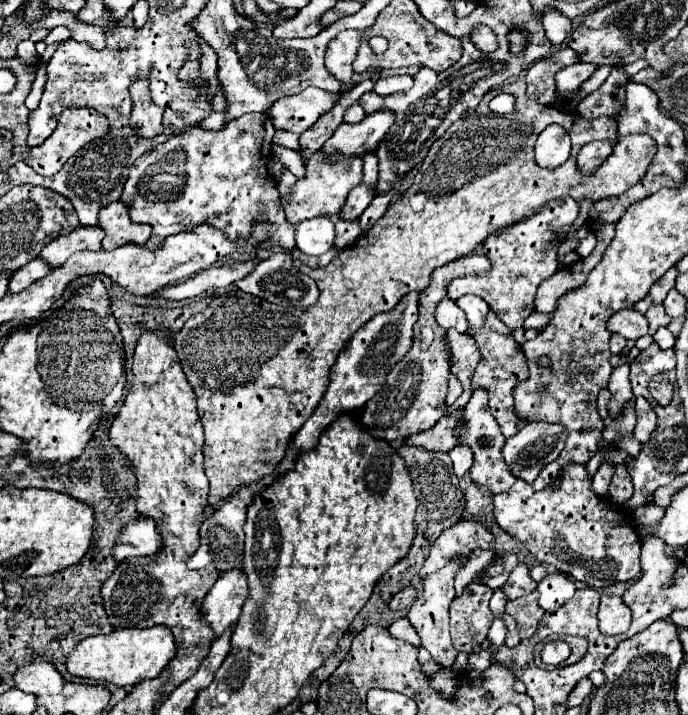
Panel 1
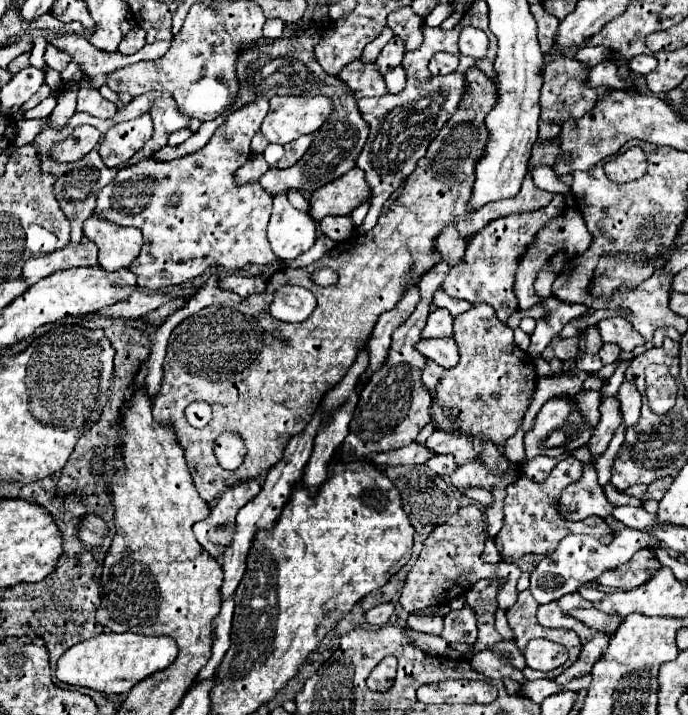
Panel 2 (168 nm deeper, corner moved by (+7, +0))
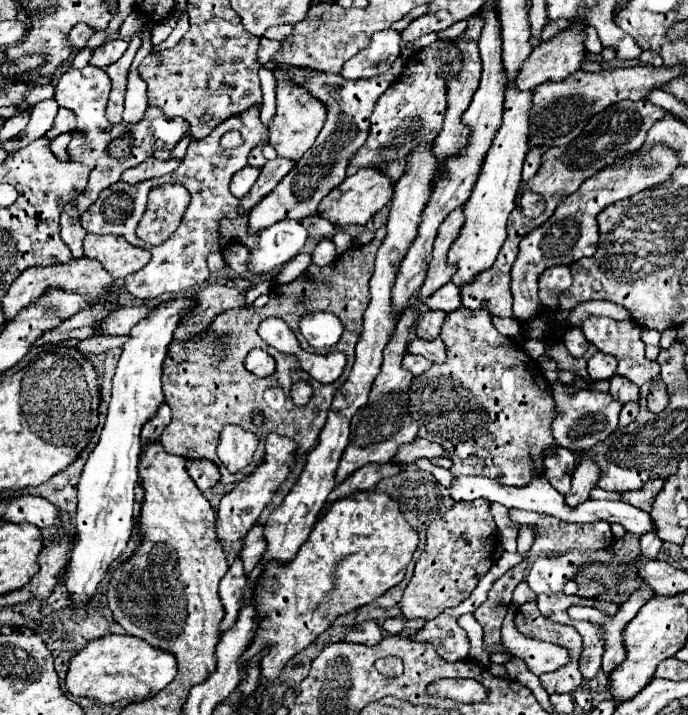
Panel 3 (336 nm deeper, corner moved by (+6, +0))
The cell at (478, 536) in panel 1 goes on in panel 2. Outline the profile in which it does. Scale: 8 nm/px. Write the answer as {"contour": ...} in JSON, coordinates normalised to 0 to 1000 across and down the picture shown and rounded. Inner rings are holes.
{"contour":[[[690,706],[670,709],[647,731],[635,734],[626,743],[626,748],[615,757],[615,771],[609,773],[609,782],[603,785],[600,796],[592,804],[592,813],[580,838],[583,846],[592,855],[618,852],[624,846],[641,846],[658,835],[667,835],[690,813],[725,810],[731,813],[731,820],[722,832],[724,850],[737,853],[744,849],[751,841],[751,810],[757,804],[757,796],[749,787],[719,787],[719,790],[702,787],[699,772],[708,752],[702,715]]]}

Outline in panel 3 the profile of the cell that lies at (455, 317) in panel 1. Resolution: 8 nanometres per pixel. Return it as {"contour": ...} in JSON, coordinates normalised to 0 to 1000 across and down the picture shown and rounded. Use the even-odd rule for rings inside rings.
{"contour":[[[613,435],[608,441],[608,449],[605,449],[605,469],[613,471],[613,474],[634,474],[640,469],[640,457],[642,457],[642,449],[645,449],[648,438],[645,435]]]}

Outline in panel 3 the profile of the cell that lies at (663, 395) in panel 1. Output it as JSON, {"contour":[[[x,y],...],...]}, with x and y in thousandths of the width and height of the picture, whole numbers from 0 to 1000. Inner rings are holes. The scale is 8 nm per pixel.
{"contour":[[[855,443],[846,452],[846,463],[855,474],[855,480],[860,480],[869,491],[890,497],[898,502],[898,524],[922,533],[927,541],[942,536],[942,533],[953,533],[956,530],[956,508],[951,505],[951,522],[945,522],[945,505],[936,497],[936,477],[930,474],[930,457],[922,449],[892,449],[884,443]]]}

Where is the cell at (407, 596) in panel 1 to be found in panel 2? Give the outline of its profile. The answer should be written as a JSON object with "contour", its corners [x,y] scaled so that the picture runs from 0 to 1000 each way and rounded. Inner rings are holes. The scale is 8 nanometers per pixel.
{"contour":[[[568,841],[565,843],[554,843],[554,846],[548,846],[548,849],[533,855],[533,871],[560,874],[565,869],[565,863],[571,860],[571,855],[574,855],[574,843],[568,843]]]}

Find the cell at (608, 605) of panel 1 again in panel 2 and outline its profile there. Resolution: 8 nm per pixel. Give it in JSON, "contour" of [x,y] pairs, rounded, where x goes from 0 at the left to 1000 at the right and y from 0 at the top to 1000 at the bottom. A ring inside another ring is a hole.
{"contour":[[[844,821],[842,824],[842,829],[844,829],[844,835],[847,838],[853,838],[853,841],[862,841],[862,843],[868,843],[868,841],[876,841],[879,838],[879,827],[871,827],[868,821]]]}

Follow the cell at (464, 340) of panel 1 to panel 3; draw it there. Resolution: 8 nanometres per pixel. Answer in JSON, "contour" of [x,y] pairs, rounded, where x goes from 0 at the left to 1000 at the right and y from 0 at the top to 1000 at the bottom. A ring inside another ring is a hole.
{"contour":[[[640,471],[628,474],[628,477],[616,477],[616,474],[602,474],[593,488],[593,494],[602,494],[602,497],[613,497],[619,502],[625,502],[628,508],[642,508],[648,502],[648,494],[645,494],[645,480]]]}

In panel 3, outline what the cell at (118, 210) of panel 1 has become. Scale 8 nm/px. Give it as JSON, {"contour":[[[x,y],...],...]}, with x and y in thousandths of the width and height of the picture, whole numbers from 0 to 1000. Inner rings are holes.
{"contour":[[[128,326],[122,334],[122,357],[148,368],[148,373],[172,393],[203,379],[218,368],[218,351],[189,345],[180,331],[172,329],[137,329]]]}

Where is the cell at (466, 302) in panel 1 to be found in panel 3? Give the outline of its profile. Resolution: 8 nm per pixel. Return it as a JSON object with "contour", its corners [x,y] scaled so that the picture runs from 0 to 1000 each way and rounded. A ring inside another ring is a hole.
{"contour":[[[654,396],[642,399],[631,413],[616,418],[613,424],[622,427],[625,432],[640,432],[640,435],[648,435],[648,438],[672,429],[672,424],[669,424],[669,407],[660,404],[660,399],[654,399]]]}

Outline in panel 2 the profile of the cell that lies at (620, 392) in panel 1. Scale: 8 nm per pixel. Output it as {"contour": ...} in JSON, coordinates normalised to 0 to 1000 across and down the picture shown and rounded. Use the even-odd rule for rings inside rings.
{"contour":[[[876,555],[871,575],[874,575],[874,589],[871,589],[871,594],[868,594],[868,600],[856,617],[856,628],[859,628],[862,639],[868,639],[879,631],[879,625],[885,622],[897,597],[906,592],[897,555]]]}

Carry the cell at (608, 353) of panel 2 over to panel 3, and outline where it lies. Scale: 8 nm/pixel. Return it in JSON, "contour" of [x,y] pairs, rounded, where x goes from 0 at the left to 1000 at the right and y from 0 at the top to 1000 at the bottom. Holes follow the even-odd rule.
{"contour":[[[863,494],[855,502],[855,527],[858,533],[872,533],[872,530],[887,530],[895,522],[895,505],[887,497],[878,494]]]}

